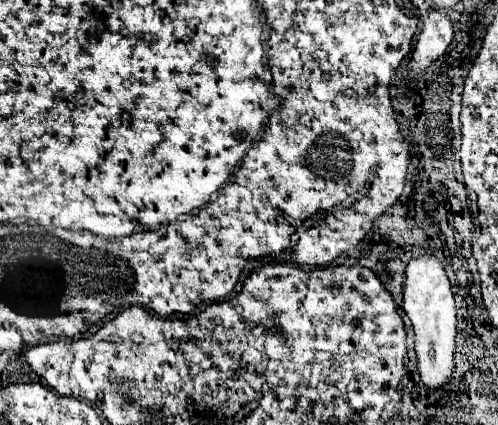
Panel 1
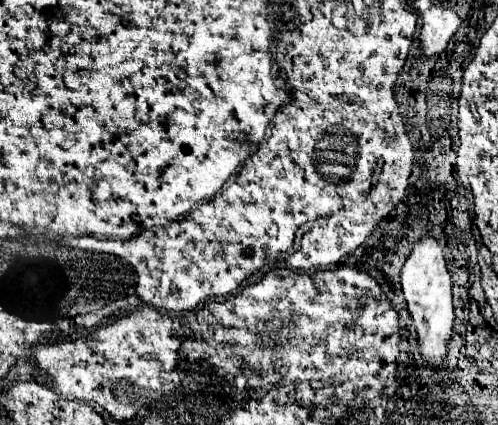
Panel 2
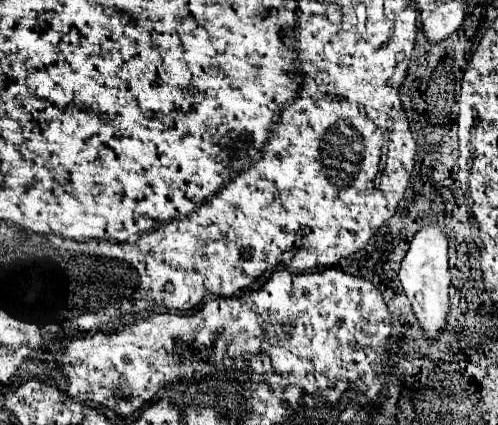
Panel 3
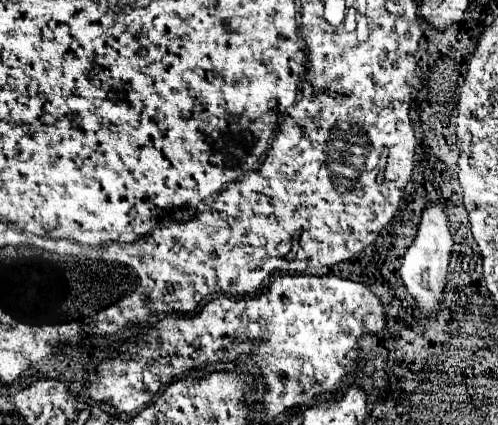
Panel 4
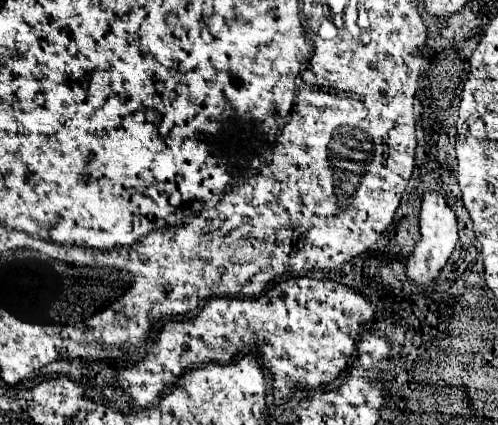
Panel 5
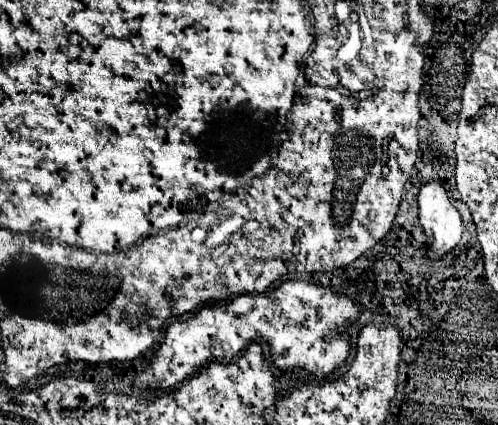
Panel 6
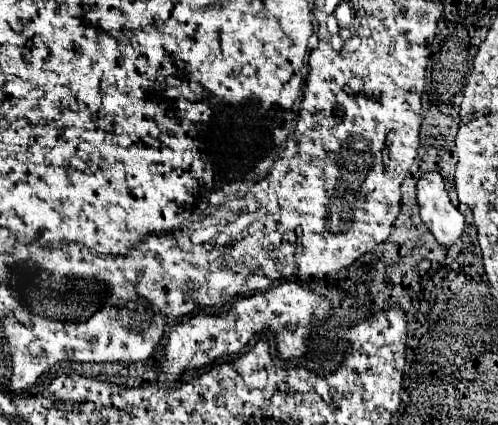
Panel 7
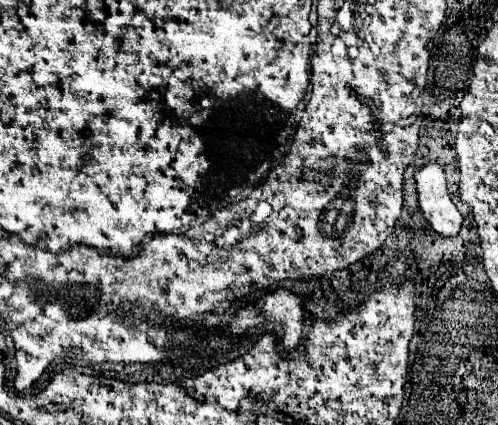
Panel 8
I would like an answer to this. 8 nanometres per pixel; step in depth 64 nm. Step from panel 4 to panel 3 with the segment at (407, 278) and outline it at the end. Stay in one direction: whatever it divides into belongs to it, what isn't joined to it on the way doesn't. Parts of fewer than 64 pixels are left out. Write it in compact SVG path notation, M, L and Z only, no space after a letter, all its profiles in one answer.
M436 224L424 226L414 236L414 240L410 242L410 250L406 252L406 256L402 260L398 278L412 304L412 310L418 318L422 332L426 334L426 338L430 342L438 340L440 332L446 328L446 316L450 310L450 298L448 298L450 274L448 274L448 240Z

